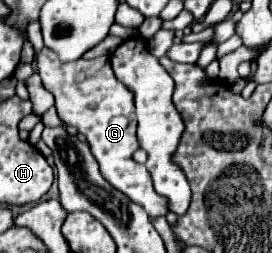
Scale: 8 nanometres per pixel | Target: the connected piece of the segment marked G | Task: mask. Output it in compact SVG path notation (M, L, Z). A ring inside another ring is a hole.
M42 47L36 55L38 75L44 87L56 99L56 111L64 125L74 125L82 135L86 135L92 155L100 165L102 177L134 203L142 205L150 217L166 215L168 207L164 197L156 195L152 187L152 177L146 165L132 161L132 153L140 147L136 139L136 115L132 93L114 77L108 57L98 57L92 61L80 59L76 63L60 63L58 57Z

